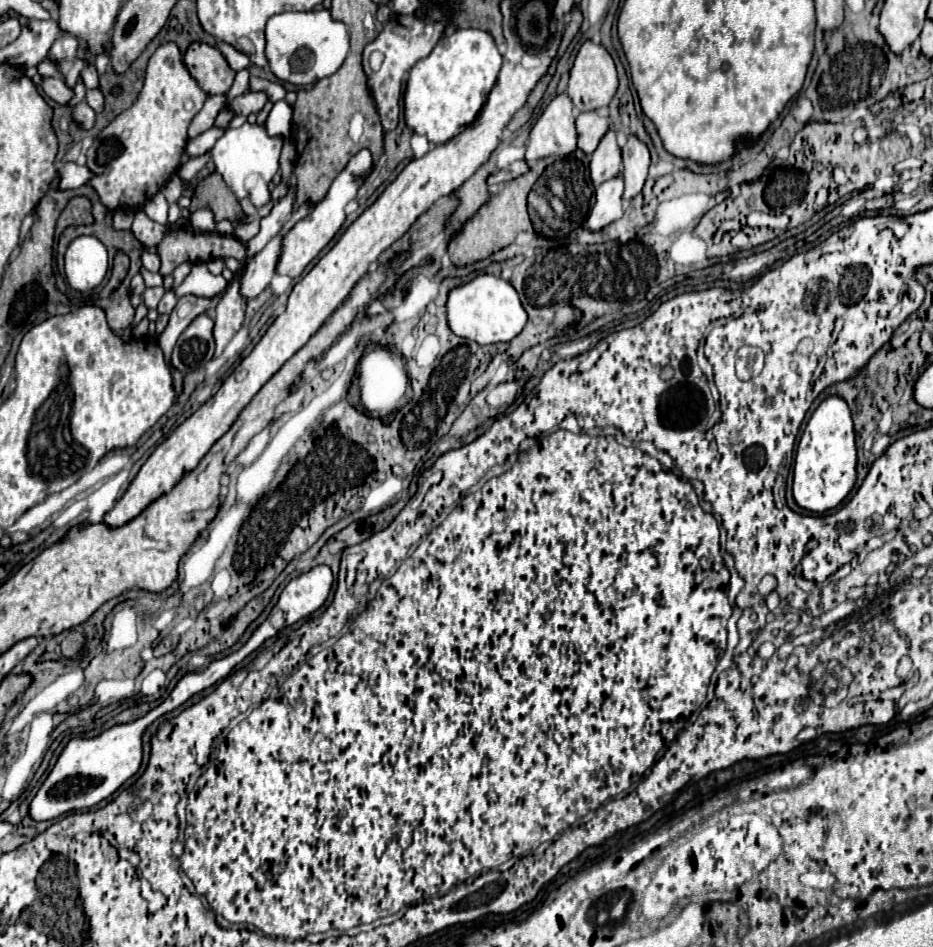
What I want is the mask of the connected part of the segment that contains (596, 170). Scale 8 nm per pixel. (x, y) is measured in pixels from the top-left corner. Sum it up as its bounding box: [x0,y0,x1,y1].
[588,129,622,187]

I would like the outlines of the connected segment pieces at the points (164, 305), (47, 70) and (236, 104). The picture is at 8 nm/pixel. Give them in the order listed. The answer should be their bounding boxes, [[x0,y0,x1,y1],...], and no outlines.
[[158,291,176,313],[36,61,64,79],[226,92,268,117]]

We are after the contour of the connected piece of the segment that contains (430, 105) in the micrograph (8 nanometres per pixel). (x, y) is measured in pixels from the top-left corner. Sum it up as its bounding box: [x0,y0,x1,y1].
[404,29,502,145]

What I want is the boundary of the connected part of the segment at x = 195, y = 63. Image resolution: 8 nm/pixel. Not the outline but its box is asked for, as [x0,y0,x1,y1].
[184,43,236,95]

